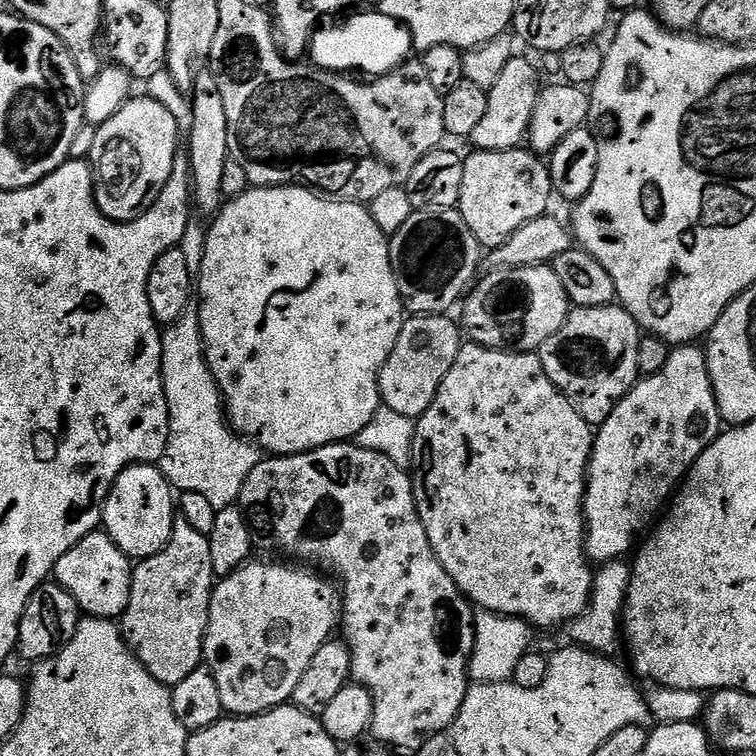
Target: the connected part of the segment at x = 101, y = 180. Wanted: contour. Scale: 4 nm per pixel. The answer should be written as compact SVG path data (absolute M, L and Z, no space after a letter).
M146 94L130 98L105 124L95 129L96 137L92 140L92 190L96 194L96 205L102 214L111 220L133 220L142 215L162 194L166 182L170 182L170 174L176 165L178 149L182 144L182 133L176 125L174 114L162 106L162 102L154 102Z

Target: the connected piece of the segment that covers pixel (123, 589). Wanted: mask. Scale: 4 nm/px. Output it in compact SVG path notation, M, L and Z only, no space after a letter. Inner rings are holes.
M97 530L58 558L54 580L73 596L81 613L115 621L123 617L130 602L133 567L133 561L109 538L108 533Z

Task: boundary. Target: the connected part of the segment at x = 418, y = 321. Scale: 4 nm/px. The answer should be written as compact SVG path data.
M412 314L405 319L402 334L398 334L398 342L394 342L394 350L390 350L390 358L386 358L380 371L380 398L383 407L418 418L431 406L442 386L442 378L450 374L450 366L454 366L454 358L458 358L460 353L462 332L457 321L455 324L452 318L448 314Z

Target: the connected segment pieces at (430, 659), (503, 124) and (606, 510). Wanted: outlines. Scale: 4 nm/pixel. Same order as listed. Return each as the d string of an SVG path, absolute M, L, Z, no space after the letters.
M355 442L327 444L293 456L269 455L267 458L261 458L258 466L250 470L250 478L246 478L246 486L242 486L238 507L248 520L257 549L265 548L268 552L281 552L284 555L281 557L289 561L311 566L324 574L331 574L342 585L342 632L344 628L342 639L348 645L348 653L352 656L352 680L361 684L371 694L374 702L371 739L385 746L393 744L396 748L408 748L411 744L419 745L425 738L447 733L452 727L454 718L458 718L458 710L462 710L462 702L470 687L468 663L474 650L476 617L473 605L460 593L454 578L446 574L442 562L438 562L438 554L434 554L434 546L430 546L430 538L426 538L426 526L422 526L422 518L418 514L411 475L405 469L394 466L390 458L374 450L361 448Z
M513 55L488 92L486 114L470 137L471 147L481 152L505 152L521 147L527 141L528 127L541 91L542 83L540 84L540 76L536 73L535 66L524 56Z
M700 346L673 347L668 353L666 366L662 366L658 374L637 380L626 398L614 406L614 414L599 425L592 442L592 457L588 463L584 490L584 547L588 550L589 561L627 557L627 552L631 553L641 537L657 523L702 450L711 446L720 435L722 421L708 373L708 357L703 347L696 347Z

